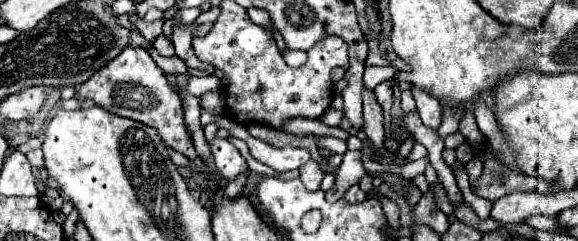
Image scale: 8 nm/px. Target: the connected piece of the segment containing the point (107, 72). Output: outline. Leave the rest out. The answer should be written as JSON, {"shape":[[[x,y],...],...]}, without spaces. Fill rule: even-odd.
{"shape":[[[134,45],[124,47],[118,57],[114,57],[108,65],[104,65],[102,69],[98,69],[88,81],[84,81],[78,87],[78,95],[80,95],[80,99],[92,99],[96,105],[100,105],[102,109],[106,109],[106,111],[110,111],[114,115],[136,119],[136,121],[140,121],[144,125],[150,125],[150,127],[158,129],[160,137],[164,139],[164,143],[168,147],[172,147],[174,151],[180,151],[190,161],[194,161],[198,167],[202,167],[202,171],[208,173],[208,177],[210,177],[208,185],[212,189],[218,187],[218,177],[212,177],[214,171],[208,169],[200,161],[200,157],[194,151],[192,141],[186,135],[180,95],[166,83],[164,73],[152,61],[152,57],[150,57],[150,53],[146,49],[134,47]]]}

